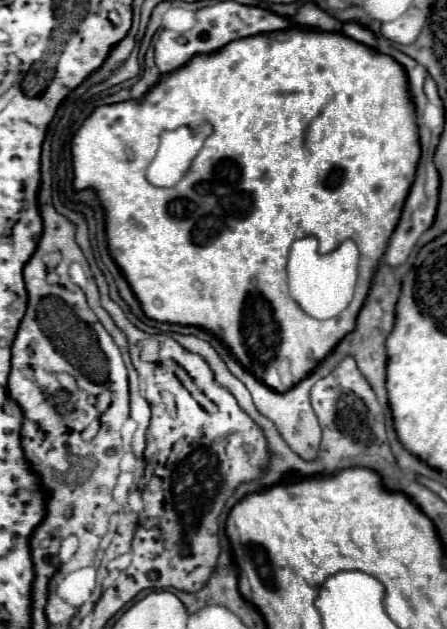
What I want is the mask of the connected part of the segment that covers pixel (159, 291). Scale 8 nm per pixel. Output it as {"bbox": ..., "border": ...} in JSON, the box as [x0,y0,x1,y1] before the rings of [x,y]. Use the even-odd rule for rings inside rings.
{"bbox":[71,27,419,393],"border":[[[291,27],[291,29],[287,29],[287,31],[275,31],[275,33],[265,33],[265,35],[255,35],[255,37],[245,37],[245,39],[231,41],[231,43],[225,45],[221,51],[215,51],[215,53],[211,53],[211,55],[197,55],[197,57],[193,57],[193,59],[189,61],[189,65],[185,65],[185,67],[181,67],[181,69],[177,69],[177,71],[165,75],[163,81],[157,83],[141,101],[125,101],[125,103],[117,103],[117,105],[103,105],[103,107],[97,107],[97,109],[89,115],[89,119],[83,123],[83,127],[75,133],[75,137],[73,137],[73,141],[71,141],[71,151],[73,151],[73,171],[75,171],[73,185],[75,185],[75,189],[93,187],[93,189],[97,191],[97,195],[99,195],[99,199],[101,199],[101,205],[103,205],[103,209],[105,209],[105,217],[107,217],[107,229],[105,229],[105,231],[107,231],[109,253],[111,253],[111,257],[115,259],[115,263],[119,265],[119,269],[123,271],[123,275],[125,275],[129,287],[133,289],[135,297],[139,299],[143,313],[145,313],[147,317],[155,319],[155,321],[179,323],[179,325],[199,325],[201,329],[205,329],[205,331],[217,335],[217,337],[223,341],[223,345],[231,351],[231,355],[237,359],[237,363],[239,363],[245,371],[249,371],[253,377],[257,377],[259,381],[263,381],[263,383],[265,383],[267,387],[271,387],[273,391],[285,393],[285,391],[289,391],[291,387],[295,387],[297,383],[301,383],[305,377],[309,377],[309,373],[313,373],[313,369],[337,347],[337,341],[341,341],[341,337],[345,337],[345,333],[351,333],[351,331],[353,331],[353,325],[357,323],[357,313],[361,311],[361,305],[365,303],[365,297],[367,297],[367,293],[369,293],[369,285],[373,283],[373,273],[377,273],[379,259],[383,257],[383,253],[385,253],[385,249],[387,249],[387,245],[389,245],[391,233],[395,231],[395,227],[397,227],[397,223],[399,223],[399,217],[401,217],[401,211],[403,211],[403,203],[405,203],[407,193],[409,193],[409,189],[411,189],[411,185],[413,185],[415,169],[417,169],[417,161],[419,161],[419,133],[417,133],[417,123],[415,123],[413,99],[411,99],[409,89],[407,89],[407,77],[405,77],[403,67],[401,67],[395,59],[391,59],[389,55],[381,55],[381,53],[377,53],[377,51],[369,49],[367,45],[361,45],[361,43],[357,43],[357,41],[353,41],[353,39],[347,39],[343,33],[325,33],[325,31],[313,31],[313,29],[297,29],[297,27]],[[201,121],[209,123],[209,125],[213,127],[213,133],[207,137],[205,147],[201,149],[201,153],[193,159],[193,167],[189,169],[189,173],[187,173],[175,187],[171,187],[171,189],[159,189],[159,187],[149,185],[147,179],[145,179],[145,169],[147,169],[147,165],[149,165],[149,163],[153,161],[153,157],[155,157],[157,141],[159,141],[161,133],[163,133],[165,129],[179,129],[181,125],[201,125]],[[311,235],[315,235],[315,237],[319,239],[319,249],[323,249],[323,253],[329,253],[329,255],[319,255],[319,253],[317,253],[317,239],[311,237]]]}

